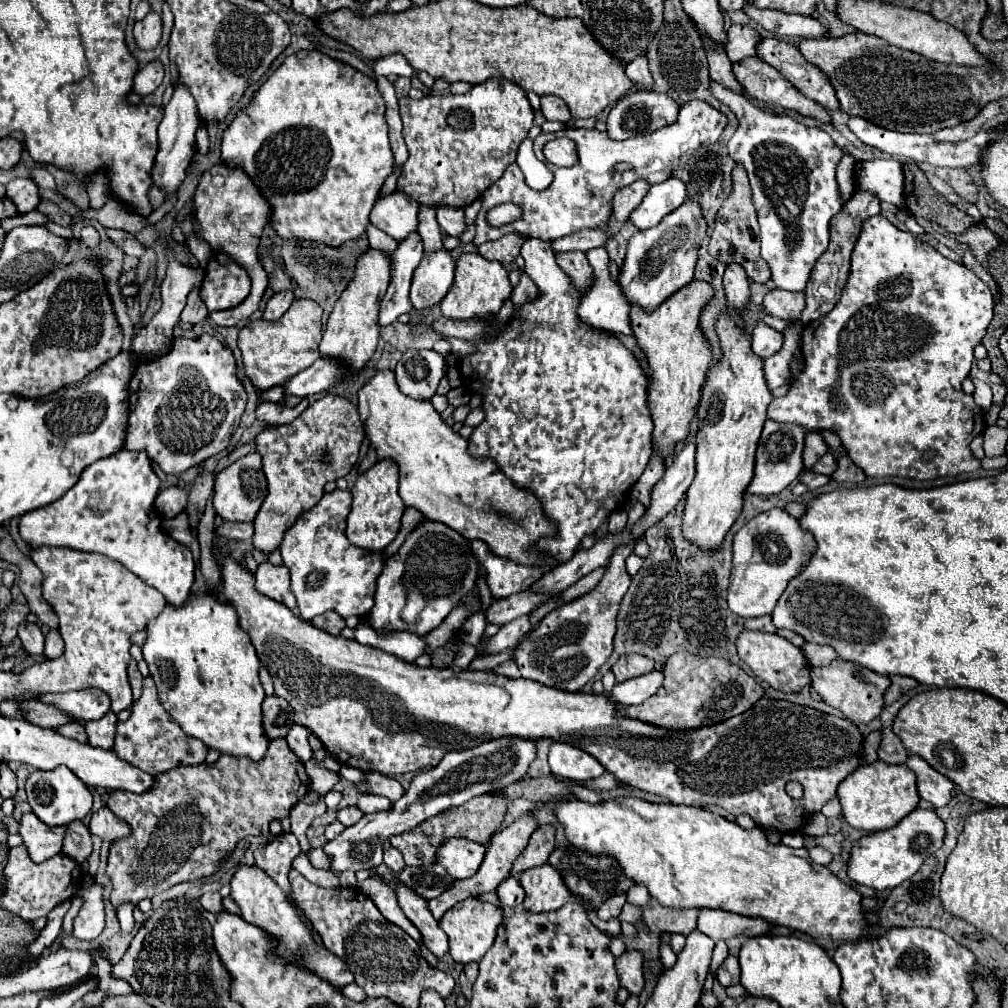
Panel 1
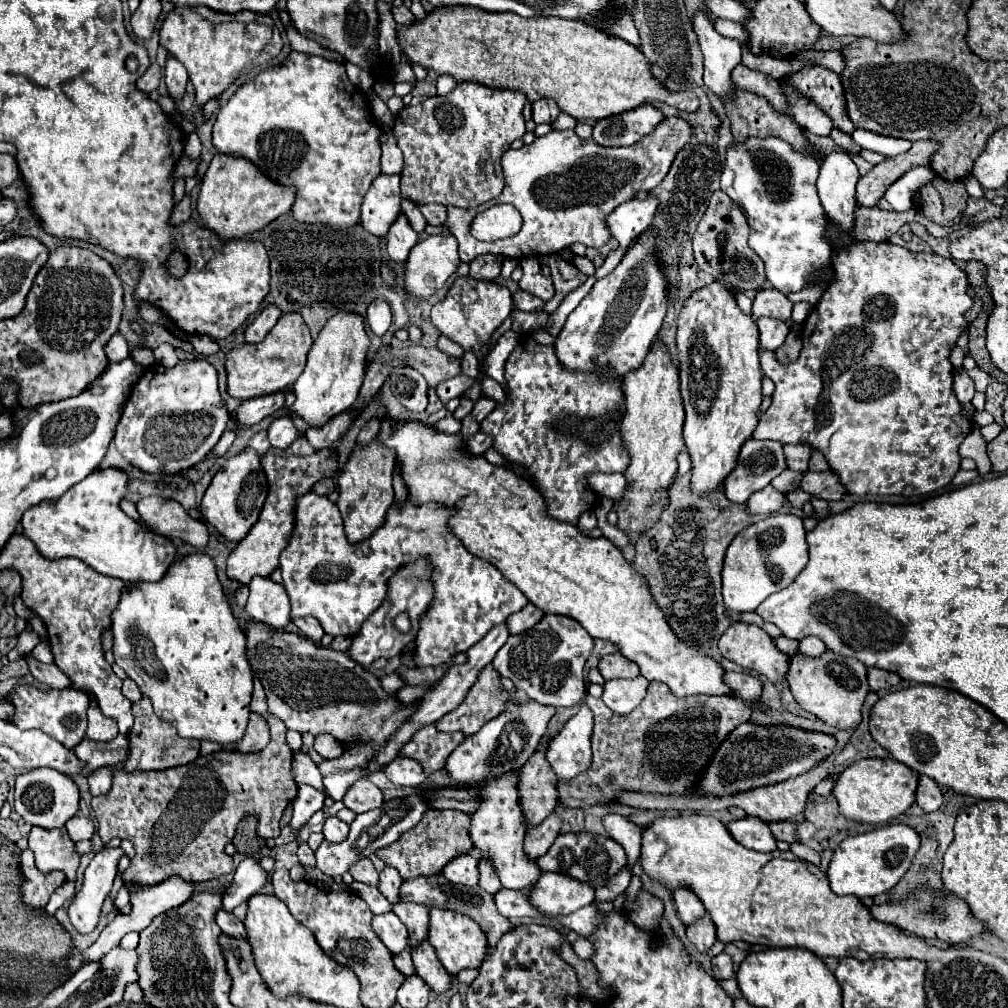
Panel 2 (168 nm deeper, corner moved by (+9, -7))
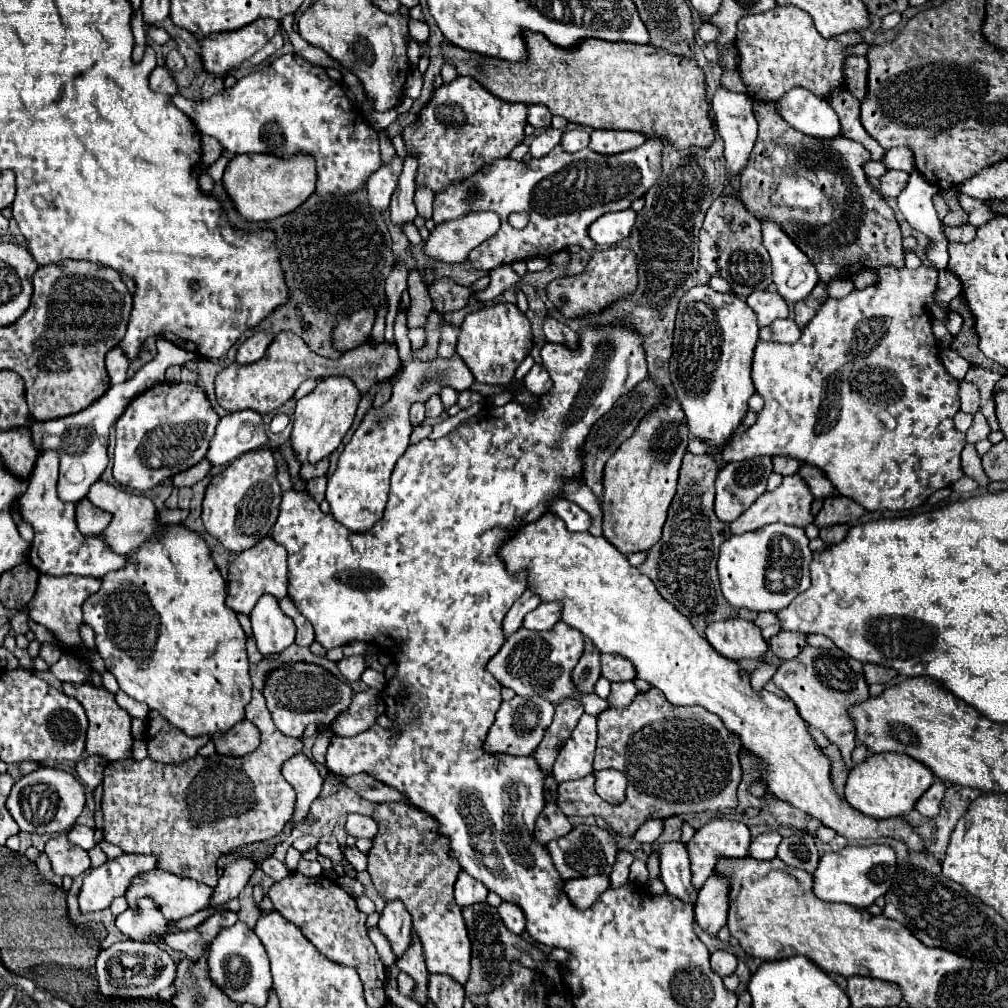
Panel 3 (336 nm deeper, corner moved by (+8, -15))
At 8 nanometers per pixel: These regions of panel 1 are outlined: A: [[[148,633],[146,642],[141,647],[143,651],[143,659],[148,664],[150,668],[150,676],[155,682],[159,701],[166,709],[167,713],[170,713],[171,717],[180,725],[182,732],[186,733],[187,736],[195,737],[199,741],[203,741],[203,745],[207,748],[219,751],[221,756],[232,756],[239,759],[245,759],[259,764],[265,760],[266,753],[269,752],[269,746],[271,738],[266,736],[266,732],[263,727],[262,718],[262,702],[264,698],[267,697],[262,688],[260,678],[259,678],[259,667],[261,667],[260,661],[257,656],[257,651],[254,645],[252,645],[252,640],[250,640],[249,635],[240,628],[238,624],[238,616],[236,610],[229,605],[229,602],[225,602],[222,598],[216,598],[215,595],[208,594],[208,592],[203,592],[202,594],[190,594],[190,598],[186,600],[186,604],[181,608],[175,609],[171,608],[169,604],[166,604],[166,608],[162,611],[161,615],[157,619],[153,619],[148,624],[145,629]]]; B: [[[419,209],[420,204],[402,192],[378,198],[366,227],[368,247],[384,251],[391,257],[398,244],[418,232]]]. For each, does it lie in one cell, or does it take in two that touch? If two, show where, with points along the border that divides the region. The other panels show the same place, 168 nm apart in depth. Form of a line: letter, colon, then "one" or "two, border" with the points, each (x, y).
A: one
B: two, border (369, 223), (383, 230), (397, 244)

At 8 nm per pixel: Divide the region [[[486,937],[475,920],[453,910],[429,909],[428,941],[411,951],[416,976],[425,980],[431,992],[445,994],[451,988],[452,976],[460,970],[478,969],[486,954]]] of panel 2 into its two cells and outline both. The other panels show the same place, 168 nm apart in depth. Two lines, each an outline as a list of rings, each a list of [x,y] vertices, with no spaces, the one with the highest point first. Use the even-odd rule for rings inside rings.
[[[431,907],[429,909],[428,944],[434,948],[439,961],[451,976],[460,970],[478,969],[486,954],[486,937],[475,920],[453,910]]]
[[[428,941],[422,943],[410,954],[413,957],[416,976],[425,980],[431,992],[441,995],[451,988],[452,976],[447,973]]]

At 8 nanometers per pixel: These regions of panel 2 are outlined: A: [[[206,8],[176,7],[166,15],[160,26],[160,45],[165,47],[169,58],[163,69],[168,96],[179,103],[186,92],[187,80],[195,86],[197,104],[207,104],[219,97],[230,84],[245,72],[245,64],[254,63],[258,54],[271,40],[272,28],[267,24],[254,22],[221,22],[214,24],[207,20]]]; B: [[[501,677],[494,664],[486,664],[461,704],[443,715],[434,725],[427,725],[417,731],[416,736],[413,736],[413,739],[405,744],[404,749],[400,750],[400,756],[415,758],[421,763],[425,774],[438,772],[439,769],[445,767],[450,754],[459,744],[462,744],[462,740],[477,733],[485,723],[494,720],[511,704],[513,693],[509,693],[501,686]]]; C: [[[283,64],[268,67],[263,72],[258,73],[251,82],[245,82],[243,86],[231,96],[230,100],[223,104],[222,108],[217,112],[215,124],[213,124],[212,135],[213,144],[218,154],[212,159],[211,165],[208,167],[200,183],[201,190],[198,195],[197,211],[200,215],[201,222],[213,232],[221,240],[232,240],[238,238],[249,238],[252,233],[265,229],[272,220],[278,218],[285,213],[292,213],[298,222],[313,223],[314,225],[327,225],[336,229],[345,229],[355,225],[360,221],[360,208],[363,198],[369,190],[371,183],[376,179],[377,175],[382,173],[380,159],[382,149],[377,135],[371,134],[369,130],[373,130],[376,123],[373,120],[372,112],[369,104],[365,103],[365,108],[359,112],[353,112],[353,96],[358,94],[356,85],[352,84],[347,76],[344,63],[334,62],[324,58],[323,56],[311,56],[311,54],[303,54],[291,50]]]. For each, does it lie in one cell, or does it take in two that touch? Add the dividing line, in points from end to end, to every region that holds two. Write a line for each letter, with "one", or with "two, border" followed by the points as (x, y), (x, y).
A: two, border (169, 55), (173, 55), (184, 66), (189, 78)
B: two, border (435, 724), (441, 730), (460, 731), (466, 736)
C: two, border (218, 153), (246, 157), (271, 178), (291, 185), (295, 190), (295, 199), (290, 212)

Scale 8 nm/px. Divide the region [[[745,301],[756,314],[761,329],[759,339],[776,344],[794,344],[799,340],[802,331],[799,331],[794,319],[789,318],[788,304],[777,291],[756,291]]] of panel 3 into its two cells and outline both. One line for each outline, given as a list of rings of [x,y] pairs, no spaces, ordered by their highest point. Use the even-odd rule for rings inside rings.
[[[756,291],[745,301],[751,310],[754,310],[760,329],[770,326],[778,319],[786,319],[790,316],[786,300],[777,291]]]
[[[778,319],[770,326],[760,330],[759,339],[762,341],[772,341],[776,344],[794,344],[799,340],[802,331],[799,331],[798,325],[794,319]]]

